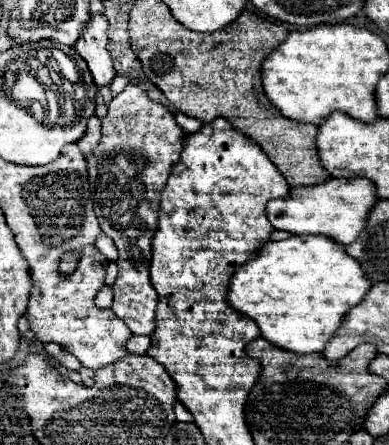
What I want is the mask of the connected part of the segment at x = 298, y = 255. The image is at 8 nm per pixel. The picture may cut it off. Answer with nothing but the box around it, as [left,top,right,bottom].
[226,235,370,355]

